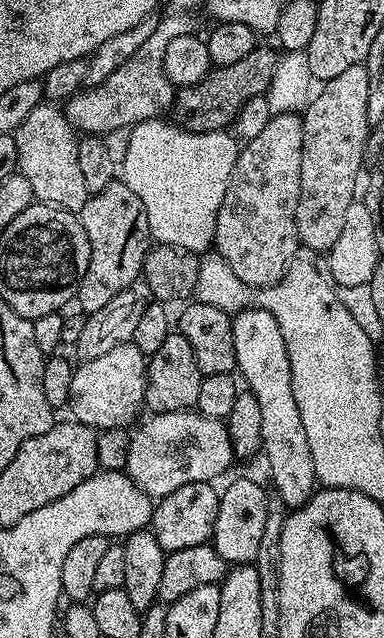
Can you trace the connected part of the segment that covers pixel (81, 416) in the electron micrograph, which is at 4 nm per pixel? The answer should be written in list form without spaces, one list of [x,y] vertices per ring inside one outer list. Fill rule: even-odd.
[[[130,341],[115,345],[115,349],[103,353],[103,357],[86,359],[80,366],[74,370],[71,381],[69,407],[73,411],[72,418],[103,431],[112,427],[128,428],[145,401],[146,355]]]

